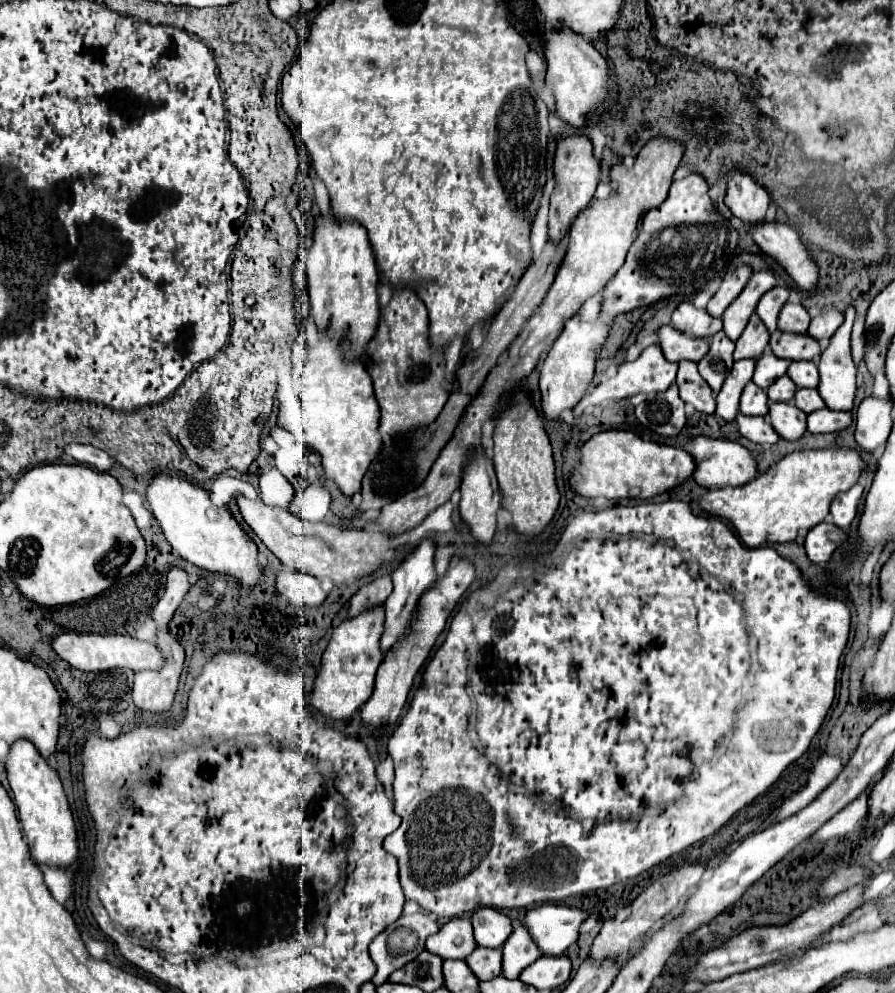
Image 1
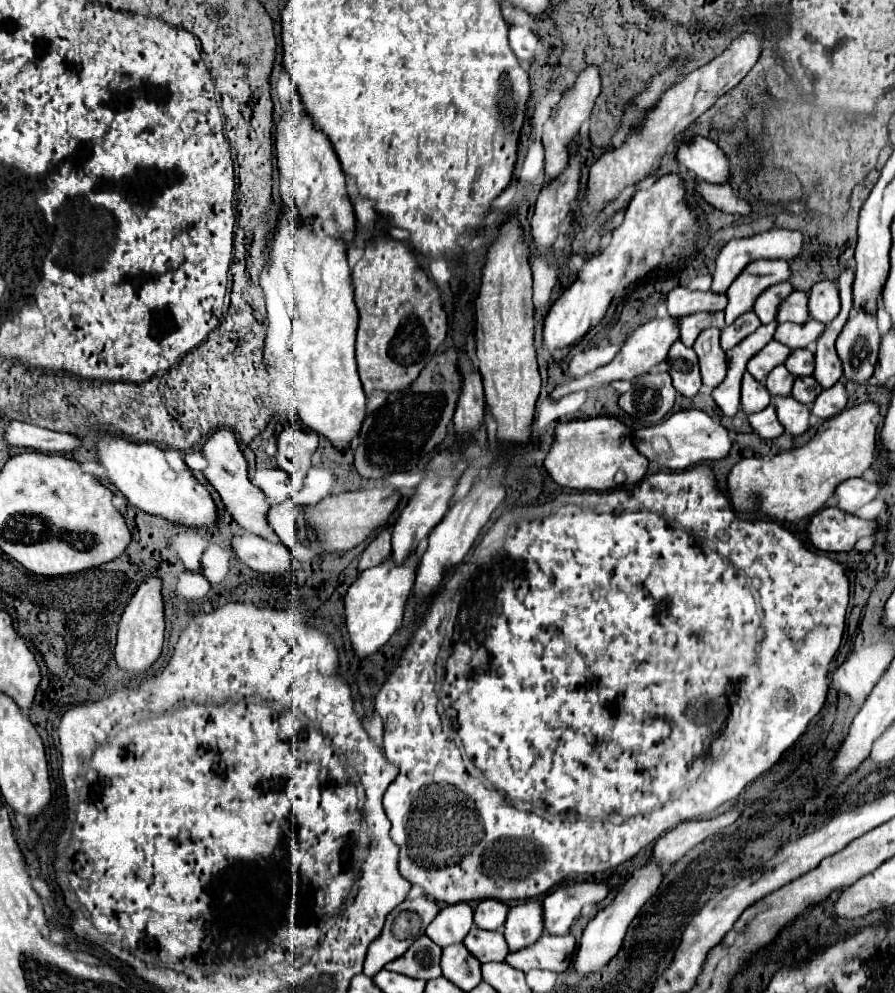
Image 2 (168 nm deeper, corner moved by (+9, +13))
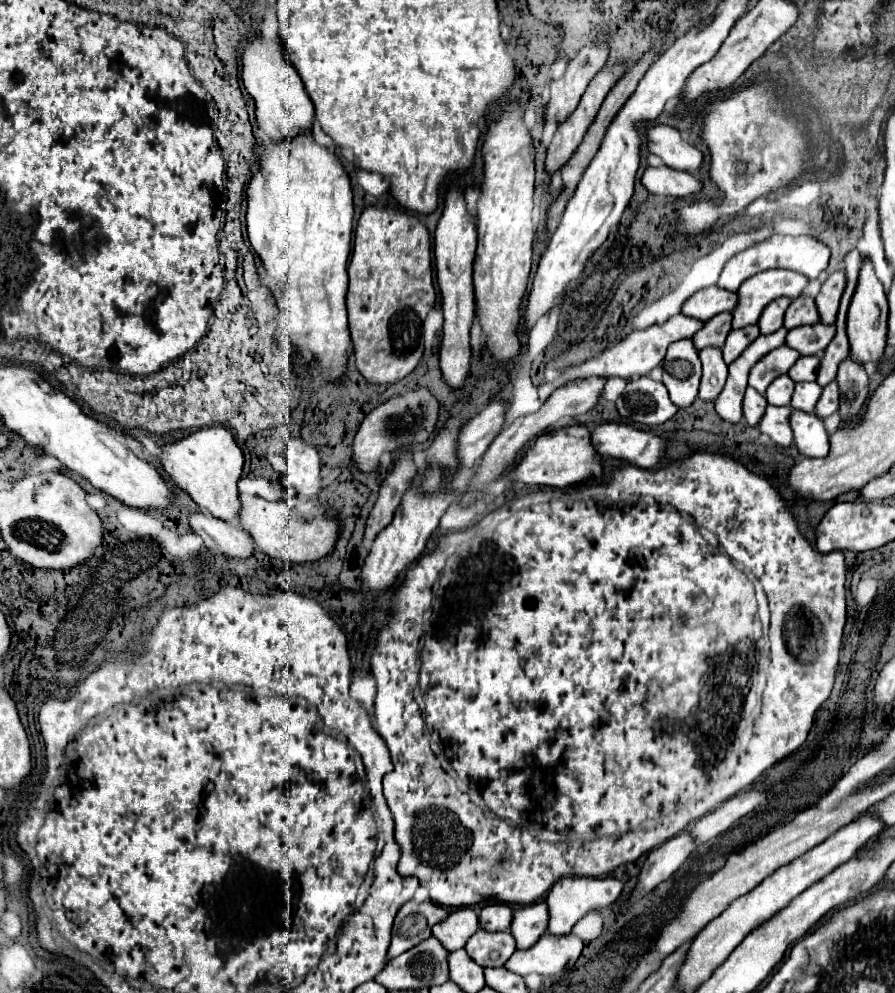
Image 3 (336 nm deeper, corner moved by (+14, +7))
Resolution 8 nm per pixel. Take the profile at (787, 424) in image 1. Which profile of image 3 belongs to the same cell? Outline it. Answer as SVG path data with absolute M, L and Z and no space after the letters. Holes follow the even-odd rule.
M794 410L790 424L794 430L794 442L802 456L824 458L828 454L830 440L822 418L818 418L816 414L804 414L800 410Z

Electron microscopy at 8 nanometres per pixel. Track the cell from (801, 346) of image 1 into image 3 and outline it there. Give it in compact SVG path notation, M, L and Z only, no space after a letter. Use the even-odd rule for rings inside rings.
M812 324L812 326L800 326L788 332L786 336L786 344L794 350L798 350L800 354L816 354L820 356L826 346L832 342L836 334L836 326L828 326L828 324Z

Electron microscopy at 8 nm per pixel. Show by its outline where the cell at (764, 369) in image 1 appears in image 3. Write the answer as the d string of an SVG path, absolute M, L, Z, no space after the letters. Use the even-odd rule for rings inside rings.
M780 346L772 352L768 352L768 356L764 356L760 360L760 364L756 364L756 368L752 368L752 376L748 380L748 384L758 390L760 394L766 392L766 388L770 386L770 382L782 374L788 374L788 370L792 368L792 364L796 364L796 360L800 358L800 354L788 346Z

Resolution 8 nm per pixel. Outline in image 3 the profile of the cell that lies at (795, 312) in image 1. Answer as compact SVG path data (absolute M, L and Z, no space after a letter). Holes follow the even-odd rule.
M800 296L800 298L792 300L792 304L784 316L784 326L788 330L792 330L796 326L804 326L804 324L816 324L816 322L820 322L820 314L814 304L814 298Z

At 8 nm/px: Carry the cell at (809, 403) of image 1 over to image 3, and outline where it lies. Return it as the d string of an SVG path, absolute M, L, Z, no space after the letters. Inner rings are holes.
M800 382L796 384L790 404L792 408L802 410L802 412L814 412L820 394L822 394L822 386L818 382Z

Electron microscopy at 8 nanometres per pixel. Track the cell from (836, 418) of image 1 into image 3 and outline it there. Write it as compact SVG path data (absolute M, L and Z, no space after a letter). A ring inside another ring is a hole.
M830 382L828 386L824 386L824 392L822 392L820 400L818 400L816 416L828 418L836 410L838 410L838 384L836 382Z

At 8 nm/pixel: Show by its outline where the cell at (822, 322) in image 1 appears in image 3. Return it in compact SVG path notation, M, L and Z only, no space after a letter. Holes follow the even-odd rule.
M834 272L826 278L826 282L820 288L820 294L816 296L816 306L820 312L820 322L834 324L838 314L838 304L846 288L846 272Z

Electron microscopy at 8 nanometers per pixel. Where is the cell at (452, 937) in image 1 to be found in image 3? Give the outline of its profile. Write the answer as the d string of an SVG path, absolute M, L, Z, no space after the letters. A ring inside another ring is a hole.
M458 908L450 912L446 920L432 928L432 934L448 948L450 952L464 948L466 940L478 930L478 914L472 908Z

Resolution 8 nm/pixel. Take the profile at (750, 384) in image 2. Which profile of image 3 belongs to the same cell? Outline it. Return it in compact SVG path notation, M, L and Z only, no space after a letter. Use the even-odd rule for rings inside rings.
M754 388L746 390L746 396L744 396L744 418L746 418L746 422L752 428L756 428L760 424L764 412L766 412L766 406L768 406L768 402L766 402L766 398L762 394L758 394Z

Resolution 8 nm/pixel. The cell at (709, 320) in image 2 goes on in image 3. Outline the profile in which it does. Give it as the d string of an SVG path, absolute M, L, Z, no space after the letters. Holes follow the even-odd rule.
M722 312L720 316L714 316L712 320L708 320L692 340L698 350L708 346L722 348L730 330L732 330L732 312Z

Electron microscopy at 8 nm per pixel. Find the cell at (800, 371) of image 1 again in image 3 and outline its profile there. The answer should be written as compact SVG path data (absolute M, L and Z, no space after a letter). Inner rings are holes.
M802 356L798 360L798 364L792 366L788 376L794 382L812 382L812 380L816 380L818 366L820 366L820 358L818 356Z

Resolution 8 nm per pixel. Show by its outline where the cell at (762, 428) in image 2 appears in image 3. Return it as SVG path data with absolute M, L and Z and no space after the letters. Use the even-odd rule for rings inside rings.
M768 406L764 420L760 422L760 432L770 436L778 446L788 448L792 444L792 428L790 428L790 406Z

